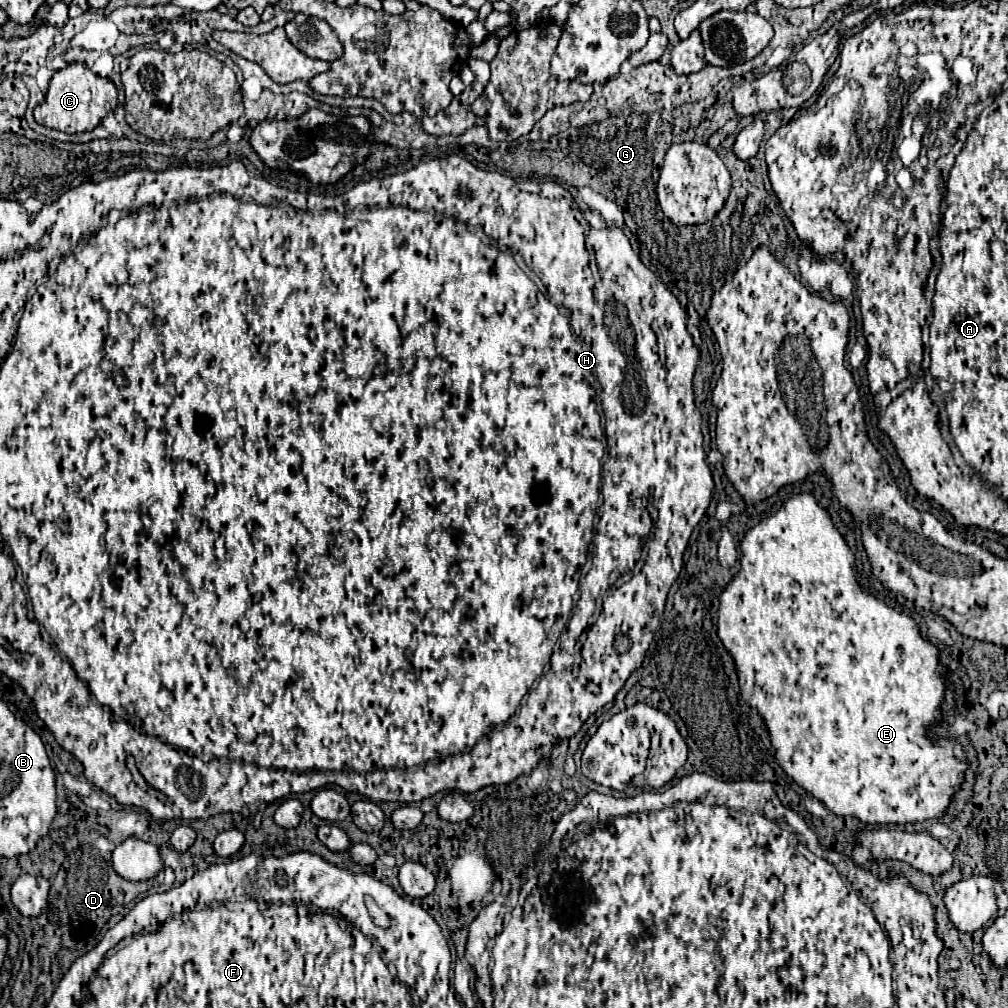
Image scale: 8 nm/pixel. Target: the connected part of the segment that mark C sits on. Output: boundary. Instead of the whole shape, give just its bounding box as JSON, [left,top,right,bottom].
[33,62,117,134]

